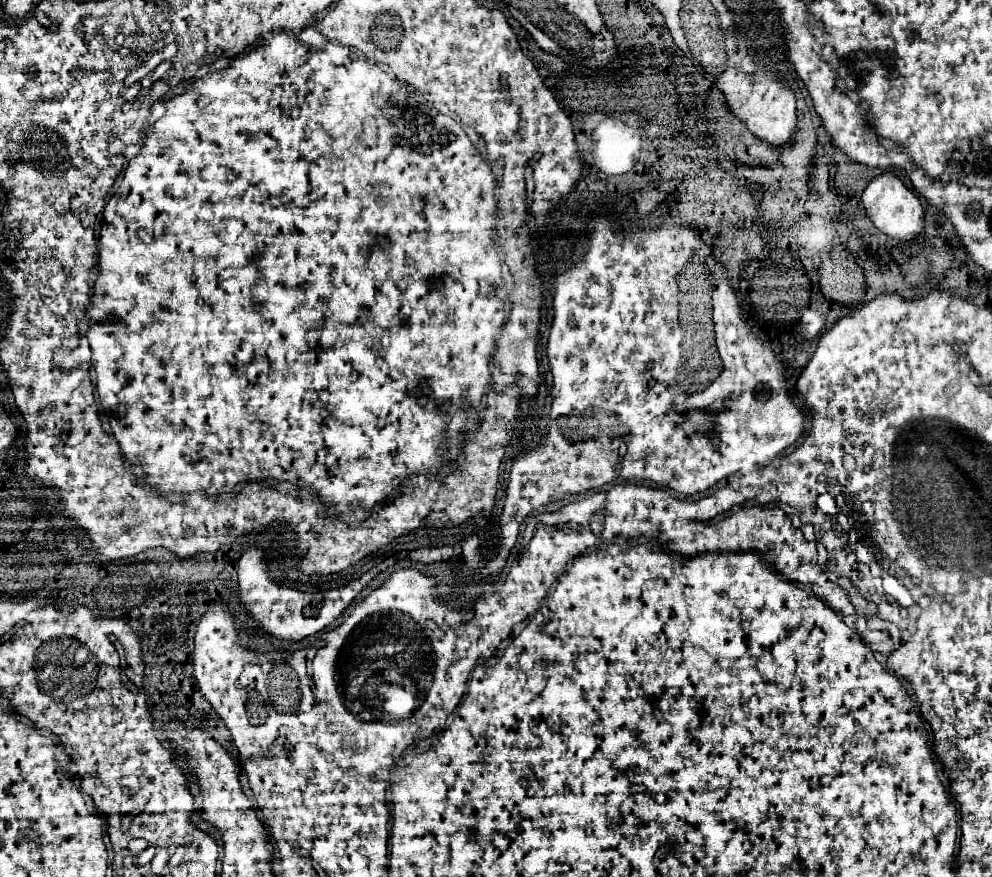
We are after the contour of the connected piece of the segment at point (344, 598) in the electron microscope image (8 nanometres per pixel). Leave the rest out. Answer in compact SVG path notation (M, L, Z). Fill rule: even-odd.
M248 549L242 555L242 559L238 561L238 599L240 599L240 605L244 607L244 613L256 623L256 629L260 633L282 639L282 641L296 643L296 641L302 641L302 639L322 631L324 627L334 623L350 607L350 603L358 597L358 593L362 589L364 589L364 585L358 585L354 581L354 583L350 583L334 593L328 593L326 603L318 609L316 617L312 617L312 615L304 615L304 607L312 605L312 595L276 585L268 577L266 557L262 557L260 549Z

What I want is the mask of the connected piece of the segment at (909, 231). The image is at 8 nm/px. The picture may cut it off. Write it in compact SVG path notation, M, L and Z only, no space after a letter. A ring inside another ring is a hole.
M882 173L876 179L872 179L866 191L862 193L862 203L870 221L892 239L910 241L910 239L916 239L924 231L924 223L920 221L924 219L924 209L922 209L920 199L892 173Z

